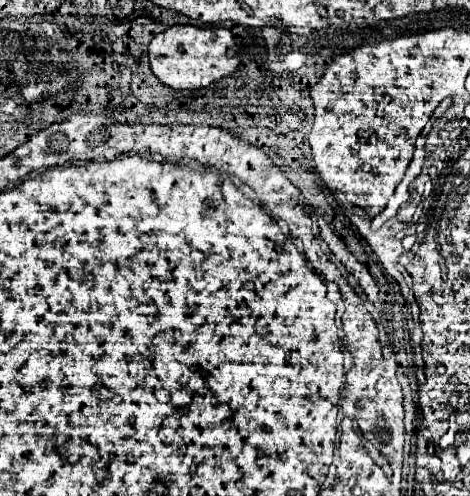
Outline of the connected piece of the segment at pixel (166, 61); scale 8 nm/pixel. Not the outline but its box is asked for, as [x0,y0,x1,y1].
[149,25,241,89]

